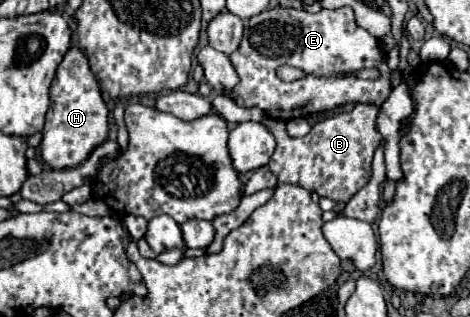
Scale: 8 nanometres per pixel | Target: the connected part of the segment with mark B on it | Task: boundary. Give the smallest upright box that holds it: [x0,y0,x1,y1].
[261,106,383,214]

